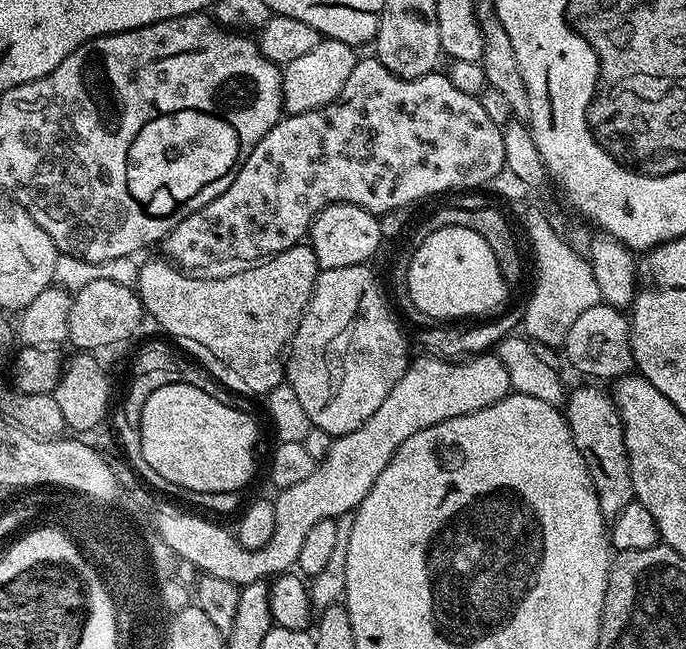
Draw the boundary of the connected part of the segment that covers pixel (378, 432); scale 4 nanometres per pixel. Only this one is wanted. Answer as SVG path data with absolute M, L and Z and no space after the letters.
M429 354L422 356L421 360L413 359L409 363L402 378L398 378L398 382L394 382L394 390L390 390L390 394L386 394L382 406L378 406L378 410L374 410L374 414L370 414L370 418L366 418L366 422L362 422L362 426L358 426L358 430L333 439L326 458L317 463L310 478L289 488L279 489L280 500L278 499L274 518L274 534L270 534L270 542L266 542L266 546L261 548L242 546L229 529L227 532L226 529L216 525L219 523L213 522L203 515L193 514L191 511L175 507L172 510L165 510L164 516L158 518L158 531L166 541L173 557L186 562L194 562L197 573L222 578L223 581L239 586L259 580L268 582L282 575L283 572L291 572L296 568L298 553L302 542L306 539L306 533L317 522L336 520L355 513L356 507L366 498L366 494L370 494L370 486L374 486L374 482L378 482L378 474L382 474L382 470L386 470L390 458L399 450L402 442L406 442L406 438L410 438L414 434L418 434L418 430L426 430L438 422L446 422L450 418L458 418L462 414L482 410L509 395L510 389L505 367L494 354L468 355L463 359L436 359Z

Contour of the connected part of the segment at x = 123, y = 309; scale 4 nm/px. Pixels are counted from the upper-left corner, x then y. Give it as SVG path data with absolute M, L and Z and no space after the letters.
M98 278L98 282L75 289L70 306L67 343L73 344L76 350L96 350L92 348L120 344L135 334L140 319L145 319L145 316L140 294L135 288L118 286L118 282L106 282L106 278Z

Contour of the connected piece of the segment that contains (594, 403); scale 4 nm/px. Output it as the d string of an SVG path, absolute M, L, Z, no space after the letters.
M576 388L566 396L566 419L574 446L586 462L590 482L598 500L600 512L604 517L617 516L622 506L633 503L632 479L628 465L628 451L624 445L624 423L611 395L600 388Z

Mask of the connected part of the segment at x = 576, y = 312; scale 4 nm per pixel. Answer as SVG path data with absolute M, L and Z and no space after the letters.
M528 212L524 216L524 228L536 255L536 285L532 297L523 305L523 331L527 339L537 345L559 349L570 331L570 326L584 310L601 303L598 284L594 282L591 263L580 256L556 233L556 228L540 212Z

